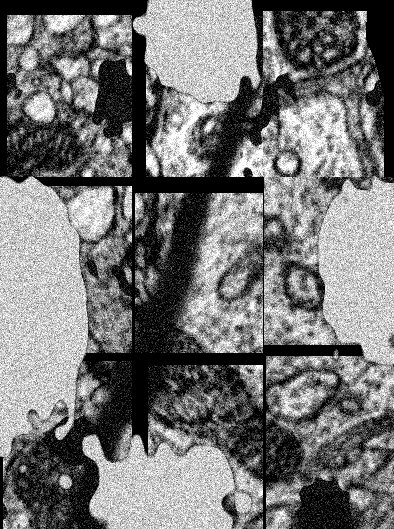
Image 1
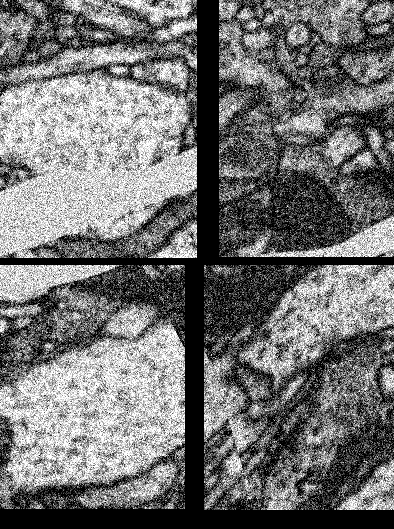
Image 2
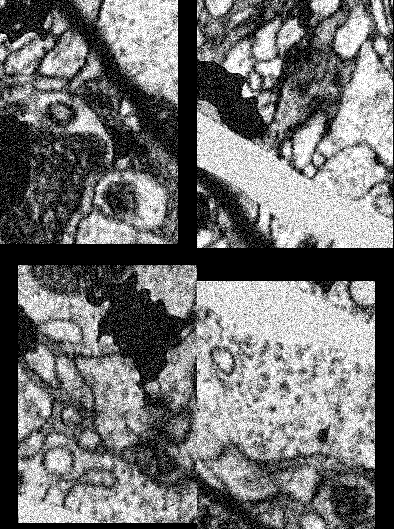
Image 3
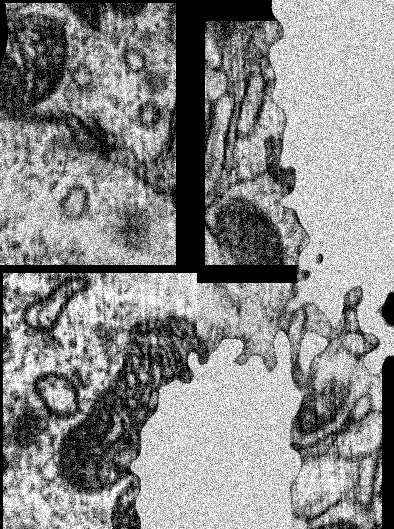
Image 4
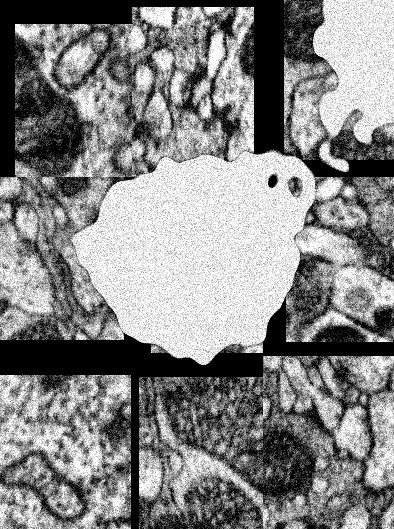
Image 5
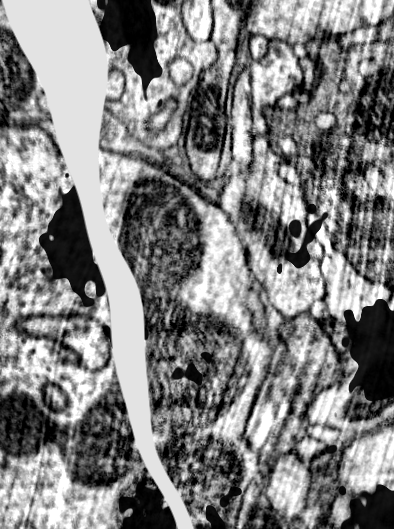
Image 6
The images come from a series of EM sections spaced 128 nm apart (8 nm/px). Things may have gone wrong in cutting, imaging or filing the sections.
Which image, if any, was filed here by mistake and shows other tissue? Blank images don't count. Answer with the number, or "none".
2

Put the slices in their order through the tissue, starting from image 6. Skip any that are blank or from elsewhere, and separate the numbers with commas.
6, 4, 5, 1, 3

